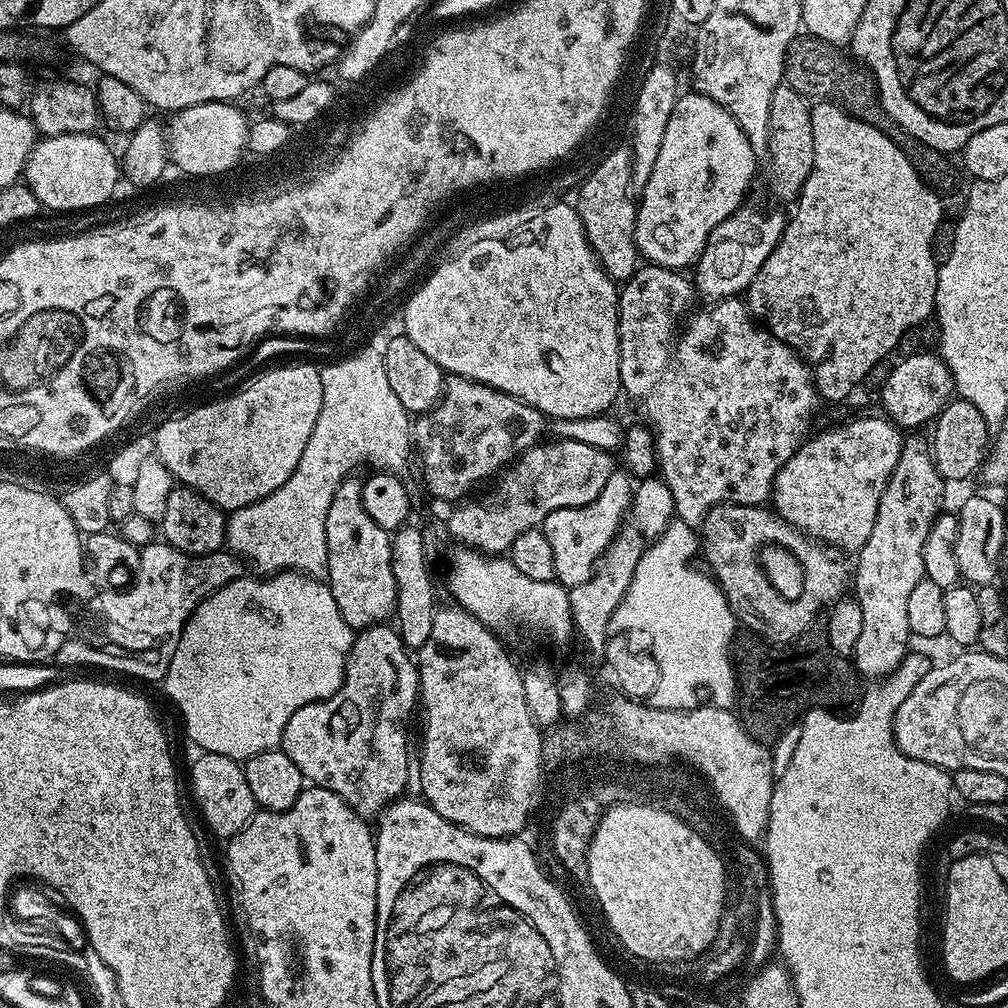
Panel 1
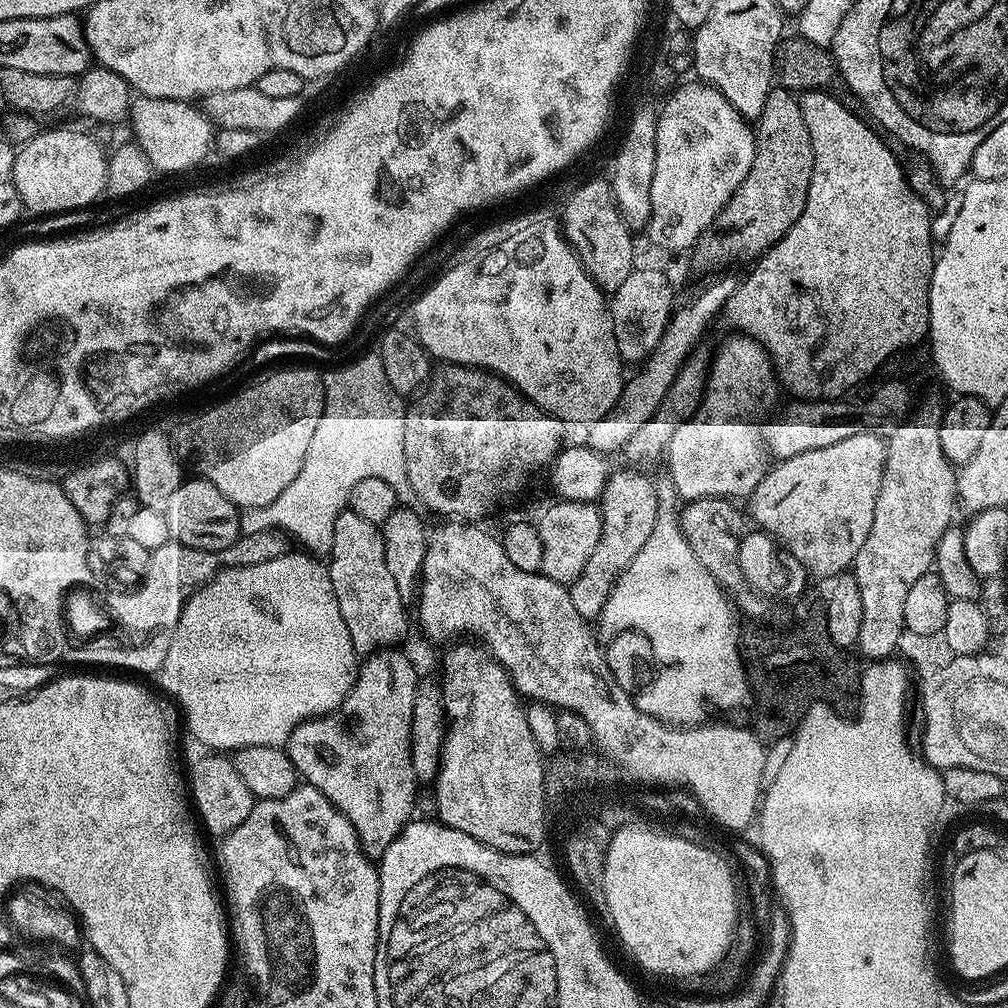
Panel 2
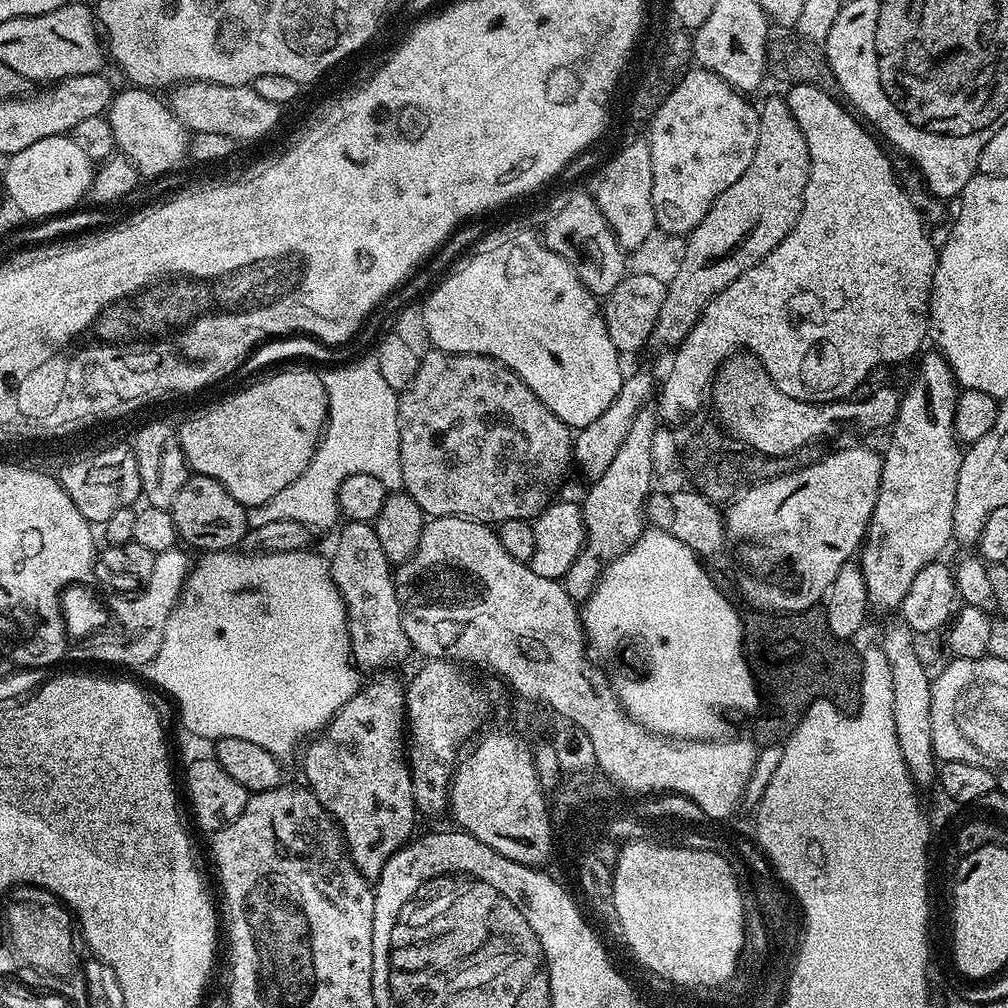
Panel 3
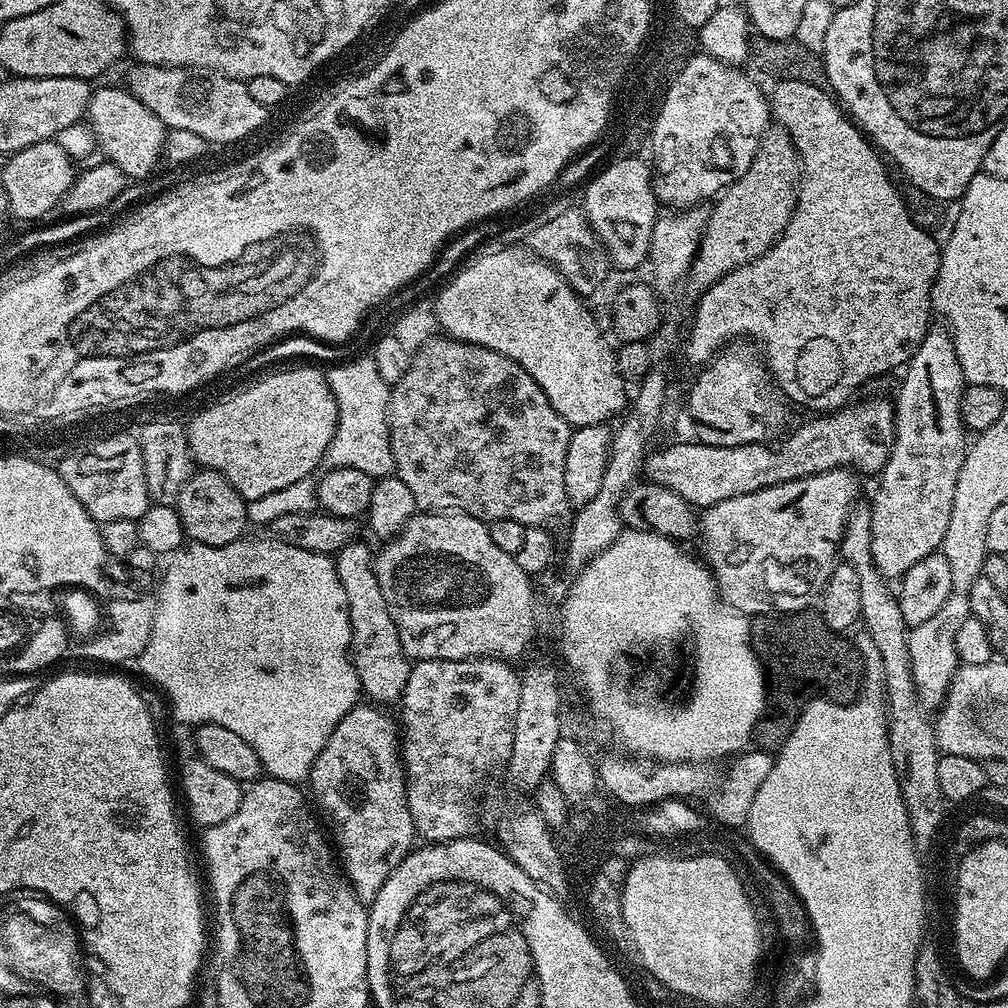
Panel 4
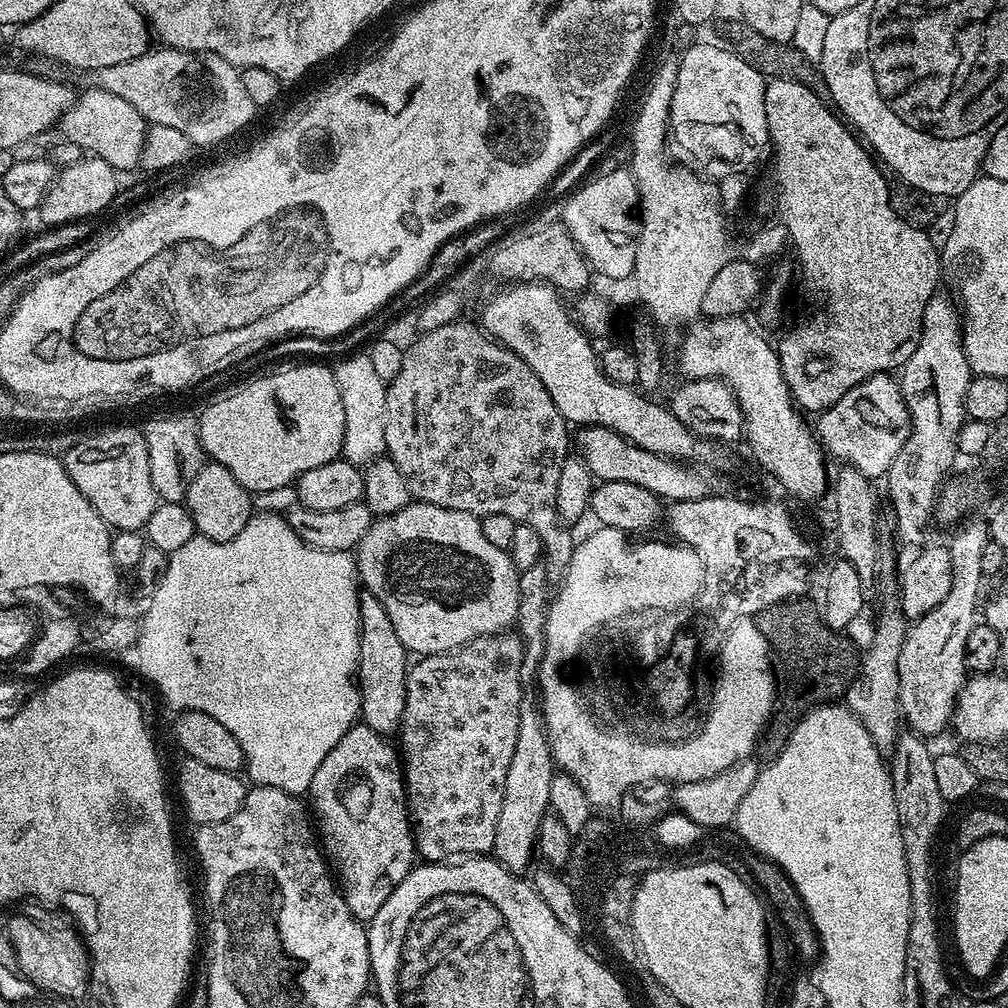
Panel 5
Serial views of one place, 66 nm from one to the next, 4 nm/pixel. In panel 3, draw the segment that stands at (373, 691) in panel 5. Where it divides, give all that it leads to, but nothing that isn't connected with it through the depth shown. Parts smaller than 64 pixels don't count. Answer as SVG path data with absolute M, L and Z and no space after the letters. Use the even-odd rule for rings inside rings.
M348 522L343 526L336 549L330 555L330 567L346 610L352 659L361 669L369 668L372 674L396 670L410 656L412 643L406 638L400 599L396 597L393 565L389 564L386 550L382 550L382 542L378 542L371 523Z

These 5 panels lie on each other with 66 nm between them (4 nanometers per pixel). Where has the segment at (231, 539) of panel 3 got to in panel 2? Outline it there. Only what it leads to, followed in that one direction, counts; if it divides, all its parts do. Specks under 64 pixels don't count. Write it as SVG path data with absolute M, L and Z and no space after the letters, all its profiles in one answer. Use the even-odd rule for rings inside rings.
M185 478L174 490L164 511L166 530L170 530L170 541L194 550L217 552L226 550L242 534L240 531L241 509L222 494L216 486L199 478Z

